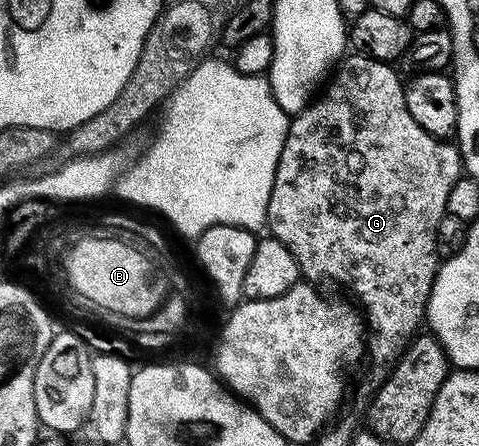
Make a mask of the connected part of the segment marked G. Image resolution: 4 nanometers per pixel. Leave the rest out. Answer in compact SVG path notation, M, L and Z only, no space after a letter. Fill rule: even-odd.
M347 55L342 58L341 64L330 78L331 86L327 90L326 88L322 90L323 98L319 97L298 116L290 118L287 138L281 147L281 155L273 179L273 191L269 195L266 228L270 236L285 243L285 247L289 247L289 251L299 260L300 270L308 278L328 277L329 280L340 281L343 285L351 285L355 281L355 293L360 301L358 304L365 310L365 321L370 332L372 329L383 341L399 341L402 337L410 338L420 328L418 325L421 325L427 312L431 285L435 281L435 275L439 272L441 264L441 256L439 257L438 253L439 224L442 223L443 217L448 216L449 191L453 191L453 187L461 176L461 158L458 144L435 137L429 131L423 130L421 124L413 119L406 107L404 82L399 82L399 77L391 70L394 68L390 64L373 63L370 57L362 55L354 56Z

